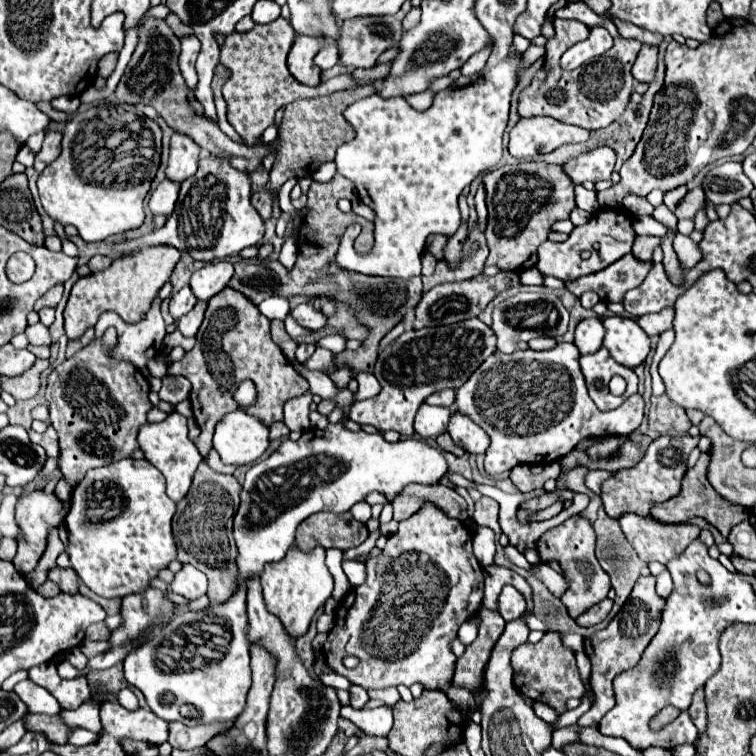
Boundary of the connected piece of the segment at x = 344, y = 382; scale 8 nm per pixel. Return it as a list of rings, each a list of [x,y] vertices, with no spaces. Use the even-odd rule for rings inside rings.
[[[348,366],[336,370],[330,375],[330,378],[338,385],[338,387],[347,387],[351,379],[351,371]]]

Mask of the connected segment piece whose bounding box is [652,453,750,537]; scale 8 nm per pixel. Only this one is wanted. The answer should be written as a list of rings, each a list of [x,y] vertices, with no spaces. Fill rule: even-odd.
[[[702,453],[700,459],[696,461],[696,465],[692,469],[688,469],[686,473],[686,485],[682,487],[682,491],[664,501],[664,503],[656,503],[652,505],[652,515],[656,519],[662,519],[662,521],[668,521],[668,523],[680,523],[680,521],[688,521],[692,517],[704,517],[706,521],[710,521],[724,537],[730,535],[732,527],[736,527],[740,521],[748,521],[750,519],[750,513],[748,509],[740,507],[740,505],[732,505],[730,501],[724,501],[724,497],[720,497],[712,485],[708,485],[708,477],[706,477],[706,467],[708,467],[708,455]]]

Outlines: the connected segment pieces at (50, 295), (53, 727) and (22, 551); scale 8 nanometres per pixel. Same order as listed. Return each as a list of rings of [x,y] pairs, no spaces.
[[[56,285],[50,291],[46,292],[34,305],[34,310],[38,312],[44,307],[55,308],[63,296],[63,285]]]
[[[28,713],[24,717],[25,727],[28,727],[28,731],[38,731],[46,735],[50,741],[56,741],[56,743],[66,743],[68,741],[68,733],[70,733],[70,727],[65,725],[60,715],[54,715],[49,718],[43,718],[43,715]]]
[[[32,491],[32,493],[24,493],[18,503],[16,503],[16,523],[22,529],[22,539],[18,539],[18,551],[16,557],[12,559],[12,563],[16,565],[16,569],[24,575],[28,575],[30,571],[34,571],[34,567],[38,565],[40,557],[46,548],[46,535],[48,535],[48,527],[60,527],[64,521],[64,513],[62,513],[62,501],[54,495],[54,493],[44,493],[44,491]]]

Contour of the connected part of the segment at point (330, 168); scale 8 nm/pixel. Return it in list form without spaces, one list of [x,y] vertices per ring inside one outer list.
[[[324,163],[316,173],[314,173],[314,181],[330,181],[336,173],[336,165],[334,163]]]

